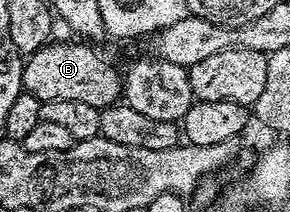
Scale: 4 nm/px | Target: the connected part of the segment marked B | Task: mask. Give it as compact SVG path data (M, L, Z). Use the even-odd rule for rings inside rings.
M57 41L49 42L48 46L43 47L42 49L38 49L34 52L34 54L27 56L24 59L24 85L23 90L27 92L27 94L33 95L34 97L38 97L41 103L45 103L46 101L82 101L85 105L94 105L95 107L99 107L101 109L105 107L113 106L123 96L124 94L124 80L122 78L121 72L116 72L114 68L111 67L110 64L107 63L104 59L99 59L98 56L95 55L94 52L91 51L91 46L84 44L80 41L75 41L76 43L56 43Z

